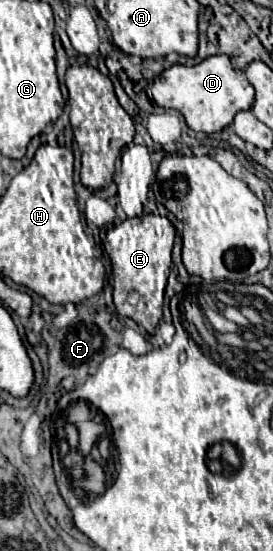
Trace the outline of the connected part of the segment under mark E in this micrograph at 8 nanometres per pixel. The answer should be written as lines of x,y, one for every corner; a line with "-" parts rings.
144,214
140,218
128,218
122,224
110,228
106,233
105,251
112,263
114,272
114,306
120,316
132,318
148,334
154,334
163,315
164,294
172,267
172,248
174,244
174,226
166,216

